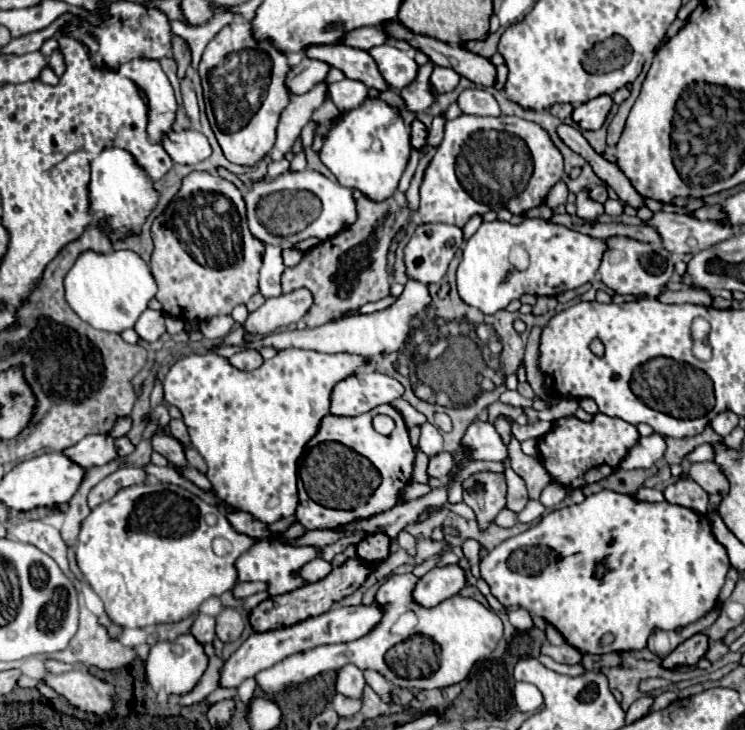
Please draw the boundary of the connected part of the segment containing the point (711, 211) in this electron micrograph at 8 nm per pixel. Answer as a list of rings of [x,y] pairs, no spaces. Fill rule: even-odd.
[[[702,205],[700,209],[694,211],[692,217],[700,219],[700,221],[716,221],[716,219],[722,219],[724,213],[722,213],[722,209],[718,205]]]

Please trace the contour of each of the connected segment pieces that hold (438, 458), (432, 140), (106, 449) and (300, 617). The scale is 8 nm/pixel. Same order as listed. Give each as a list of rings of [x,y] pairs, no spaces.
[[[440,451],[440,455],[434,455],[430,459],[430,465],[428,465],[428,475],[430,477],[438,477],[440,481],[446,481],[448,473],[452,471],[454,463],[452,463],[452,455],[448,451]]]
[[[442,113],[434,115],[434,121],[432,121],[432,127],[430,127],[430,135],[428,135],[428,145],[438,145],[444,137],[444,123],[446,123],[446,117]]]
[[[109,434],[87,435],[78,442],[78,449],[68,447],[68,451],[62,451],[62,453],[84,469],[94,467],[94,465],[106,465],[108,461],[118,457],[114,439]]]
[[[358,557],[356,559],[348,559],[342,567],[336,567],[332,569],[332,573],[316,583],[308,583],[296,591],[290,591],[290,593],[284,593],[284,595],[276,595],[276,597],[270,597],[266,601],[262,601],[258,607],[254,607],[250,611],[250,625],[254,631],[270,631],[270,629],[280,629],[280,627],[290,627],[290,625],[296,625],[308,617],[316,617],[316,615],[322,615],[326,613],[336,601],[352,595],[362,583],[364,579],[368,577],[368,573],[372,571],[372,565],[368,567],[364,561],[360,561]]]

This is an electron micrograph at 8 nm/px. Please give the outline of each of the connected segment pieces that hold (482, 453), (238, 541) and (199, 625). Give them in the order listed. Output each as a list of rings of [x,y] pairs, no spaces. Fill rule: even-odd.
[[[474,421],[470,423],[470,427],[466,429],[460,447],[464,447],[464,451],[468,451],[468,459],[470,461],[504,461],[506,459],[506,443],[502,441],[500,433],[496,431],[496,427],[488,421]]]
[[[140,483],[120,489],[112,499],[100,503],[82,521],[78,543],[76,543],[76,563],[84,579],[92,585],[94,593],[104,601],[110,619],[122,627],[148,627],[156,623],[176,623],[190,617],[202,601],[218,597],[236,585],[236,559],[252,545],[252,539],[236,533],[226,515],[202,501],[198,495],[186,491],[180,485],[166,483]],[[224,537],[234,545],[234,551],[218,557],[212,551],[212,541]]]
[[[198,613],[192,627],[190,627],[190,635],[194,635],[194,639],[202,645],[206,643],[212,643],[214,641],[214,617],[210,615],[204,615],[204,613]]]

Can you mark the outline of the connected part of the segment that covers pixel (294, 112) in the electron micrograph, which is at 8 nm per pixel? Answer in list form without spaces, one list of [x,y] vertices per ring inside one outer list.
[[[318,83],[314,89],[310,89],[304,95],[290,97],[288,107],[280,115],[278,139],[276,139],[274,148],[270,152],[272,161],[281,160],[292,149],[296,139],[300,137],[300,131],[304,129],[304,125],[308,125],[312,111],[324,103],[324,97],[326,97],[324,83]]]

